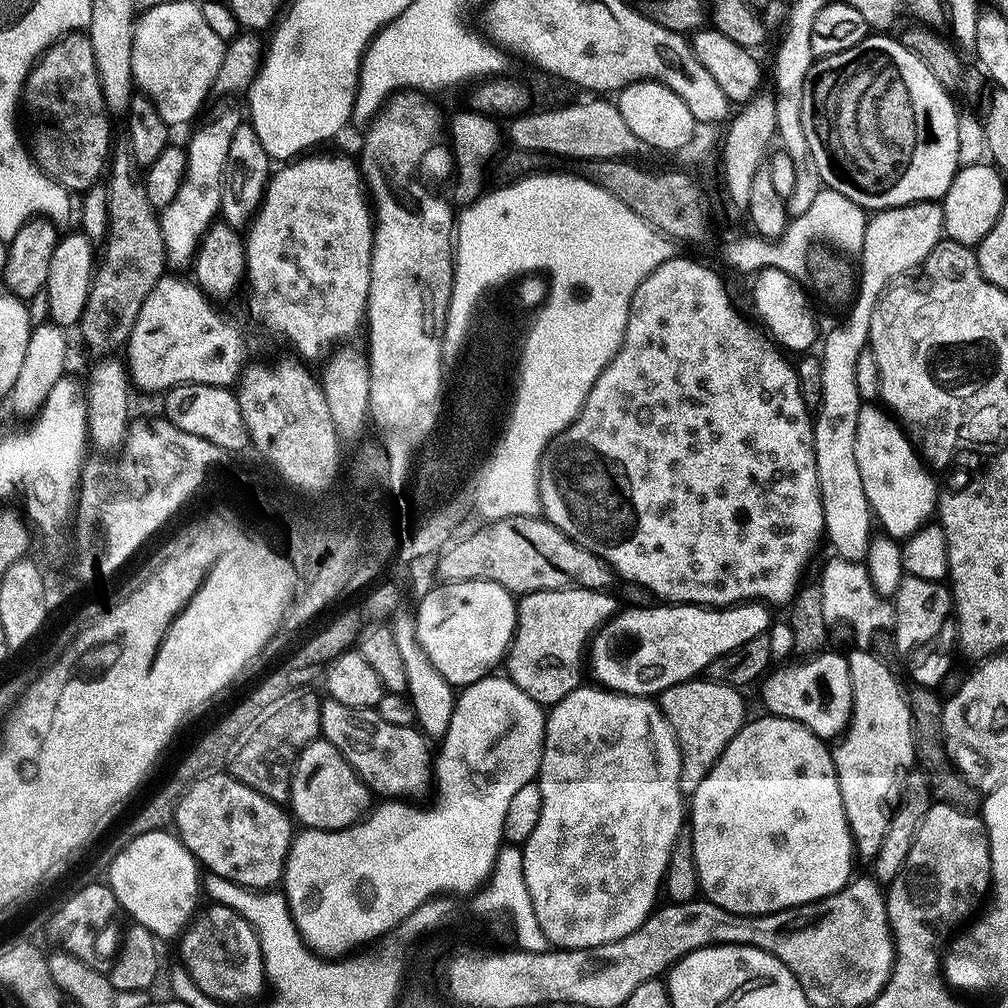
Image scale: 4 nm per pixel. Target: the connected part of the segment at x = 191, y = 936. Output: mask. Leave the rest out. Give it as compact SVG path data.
M216 902L213 908L206 908L182 933L179 944L180 956L184 959L181 960L183 968L202 994L217 1000L222 1006L244 1004L262 995L266 989L264 955L250 922L239 916L235 908L228 908L222 902Z

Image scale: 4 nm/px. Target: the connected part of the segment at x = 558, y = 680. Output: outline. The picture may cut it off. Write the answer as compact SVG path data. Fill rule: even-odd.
M564 588L561 592L539 592L523 597L518 604L516 637L512 639L512 646L506 657L507 679L513 680L518 690L530 694L530 698L534 698L534 702L541 706L561 704L567 696L574 694L581 687L583 680L580 679L584 672L586 676L586 653L594 637L618 615L616 600L608 595L612 594L607 591L593 592L590 588Z

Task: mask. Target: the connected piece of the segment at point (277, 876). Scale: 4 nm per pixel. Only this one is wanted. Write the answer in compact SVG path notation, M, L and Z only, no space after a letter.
M221 774L219 776L211 776L202 782L198 782L184 795L176 811L174 832L175 835L180 837L180 841L190 850L190 854L196 859L196 863L200 865L201 869L208 871L209 868L209 870L220 879L220 882L237 884L240 888L250 888L257 892L266 892L275 889L284 879L284 867L288 865L288 851L292 849L292 842L294 839L292 824L294 825L293 817L289 815L281 805L275 804L273 800L267 800L266 797L262 794L258 794L254 790L250 790L250 786L238 782L234 777L227 774Z

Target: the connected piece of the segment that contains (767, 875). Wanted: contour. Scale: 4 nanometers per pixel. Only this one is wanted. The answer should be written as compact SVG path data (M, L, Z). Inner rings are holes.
M768 716L764 720L745 723L738 735L728 743L722 758L710 770L706 782L698 786L696 795L690 800L690 825L694 834L694 854L696 855L697 874L703 895L717 904L722 910L734 916L769 916L775 912L788 912L791 908L801 908L838 894L848 887L854 879L852 863L857 863L856 842L846 818L846 806L842 802L842 790L836 777L836 762L829 745L818 739L810 729L804 728L793 720L782 720L779 716Z

